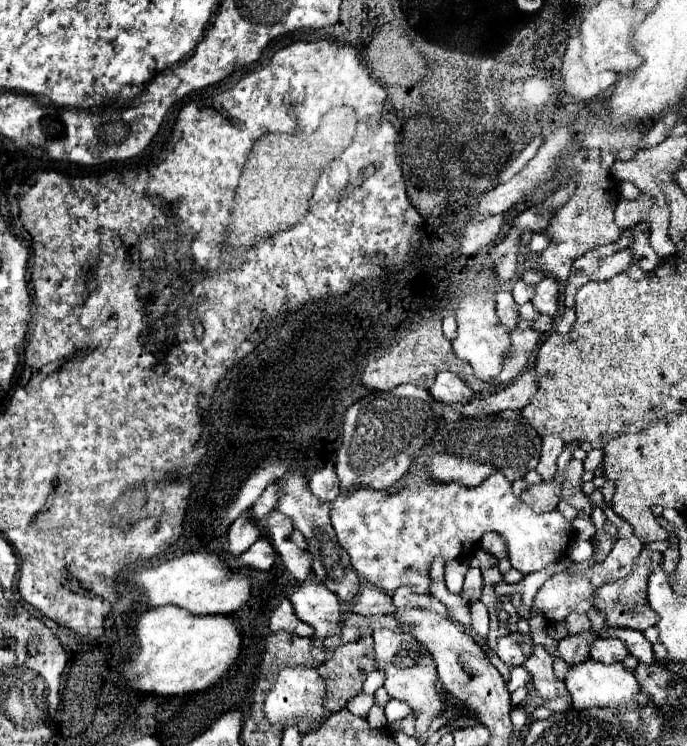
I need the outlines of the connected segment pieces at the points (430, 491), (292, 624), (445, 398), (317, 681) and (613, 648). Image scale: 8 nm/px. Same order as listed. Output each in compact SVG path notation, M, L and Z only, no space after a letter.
M494 472L476 488L462 488L460 484L436 484L422 478L410 480L410 484L402 492L394 494L388 494L388 490L354 488L346 494L340 494L330 504L330 516L338 542L350 554L350 562L356 572L384 592L394 592L400 586L410 586L416 594L430 594L432 562L436 558L444 558L446 562L450 562L468 553L470 555L475 550L472 548L476 546L476 540L482 538L484 532L498 532L506 540L510 564L524 576L536 570L544 570L548 564L564 562L574 534L572 522L566 520L560 510L536 514L528 504L524 504L512 492L512 484L506 480L506 476L502 476L502 472Z
M284 598L272 612L270 616L270 630L272 632L278 632L278 630L288 630L292 634L298 634L298 636L310 636L314 634L314 630L310 628L310 624L298 620L292 612L292 606L290 602Z
M452 372L436 374L436 380L430 386L430 394L434 396L434 400L444 404L466 404L474 396L472 388Z
M284 668L284 670L280 670L274 688L266 696L264 710L272 724L278 724L278 718L286 726L295 728L297 728L296 722L300 718L310 718L310 720L318 722L318 720L322 720L322 716L326 712L326 708L324 708L324 680L308 668Z
M598 638L590 646L590 658L602 664L622 662L626 658L626 646L618 638Z

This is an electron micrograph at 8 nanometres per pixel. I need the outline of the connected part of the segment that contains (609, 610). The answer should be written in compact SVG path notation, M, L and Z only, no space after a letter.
M642 550L638 560L634 562L634 570L632 574L628 574L626 578L620 578L616 582L610 582L610 584L604 584L602 588L598 588L598 592L594 594L594 600L592 600L592 608L598 610L602 616L604 616L604 622L610 626L610 628L632 628L632 630L640 630L644 632L646 628L650 626L656 626L658 622L658 616L652 612L652 608L648 608L648 602L644 600L642 604L642 610L638 614L630 614L628 612L628 606L632 602L638 600L638 596L642 596L642 592L646 592L646 582L648 582L648 576L654 568L658 568L662 564L662 554L660 552L650 552L650 550Z

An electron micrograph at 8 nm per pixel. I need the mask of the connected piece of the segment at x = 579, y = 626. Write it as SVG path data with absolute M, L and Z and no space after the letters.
M576 612L576 614L570 614L566 618L566 628L568 628L568 634L582 634L582 632L592 632L596 636L600 636L600 632L592 626L592 622L588 620L588 612Z

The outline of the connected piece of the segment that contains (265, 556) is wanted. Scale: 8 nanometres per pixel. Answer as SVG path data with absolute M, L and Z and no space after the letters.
M260 538L256 544L252 544L240 558L238 558L238 568L250 568L258 572L268 572L270 566L274 564L274 548L266 538Z

